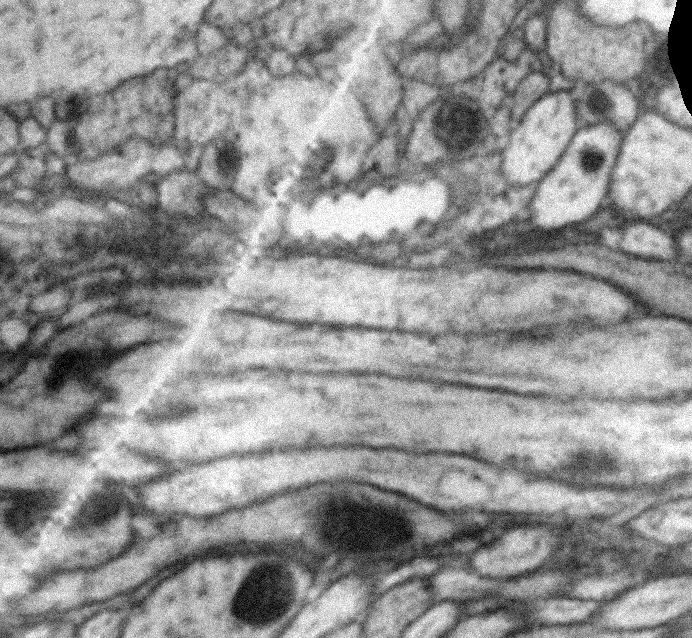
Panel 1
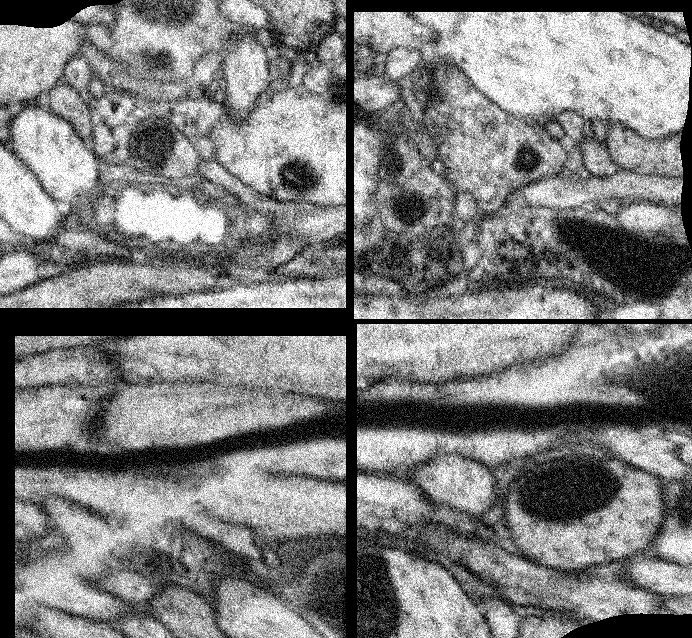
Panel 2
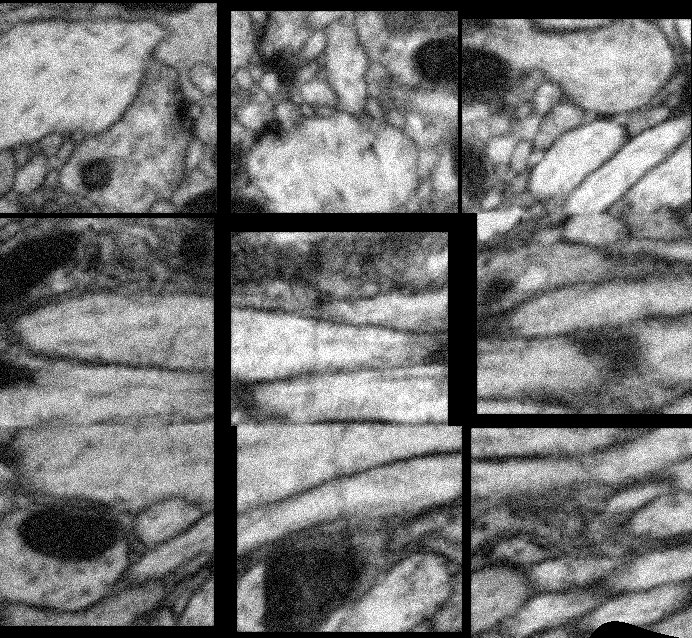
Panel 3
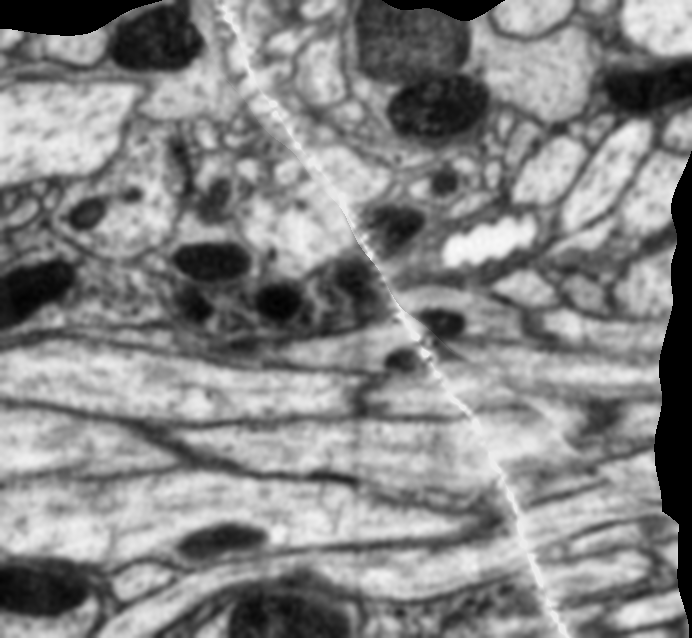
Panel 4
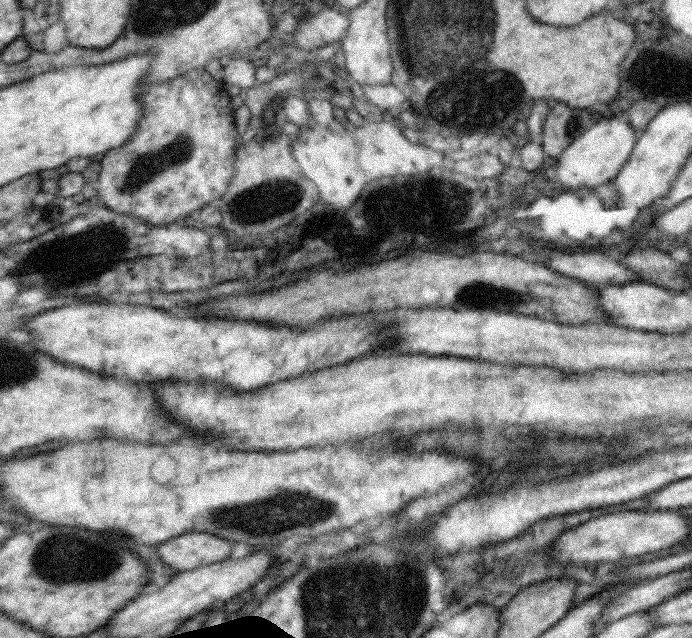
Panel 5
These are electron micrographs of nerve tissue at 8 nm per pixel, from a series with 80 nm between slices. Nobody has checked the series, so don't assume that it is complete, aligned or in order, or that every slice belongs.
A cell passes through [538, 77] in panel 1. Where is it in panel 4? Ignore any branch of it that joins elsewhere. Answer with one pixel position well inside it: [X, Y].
[527, 137]

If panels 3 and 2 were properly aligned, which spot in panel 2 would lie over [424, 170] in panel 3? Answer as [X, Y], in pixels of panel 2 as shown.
[196, 145]

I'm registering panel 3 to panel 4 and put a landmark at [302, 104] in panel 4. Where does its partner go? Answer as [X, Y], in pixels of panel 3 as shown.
[332, 80]

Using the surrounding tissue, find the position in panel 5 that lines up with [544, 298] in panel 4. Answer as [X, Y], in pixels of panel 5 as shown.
[631, 277]

